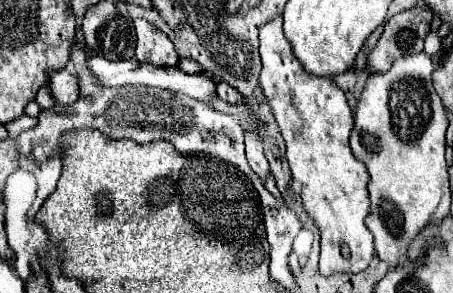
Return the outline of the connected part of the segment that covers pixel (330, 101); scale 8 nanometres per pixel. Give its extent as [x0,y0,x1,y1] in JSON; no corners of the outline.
[260,17,374,277]

